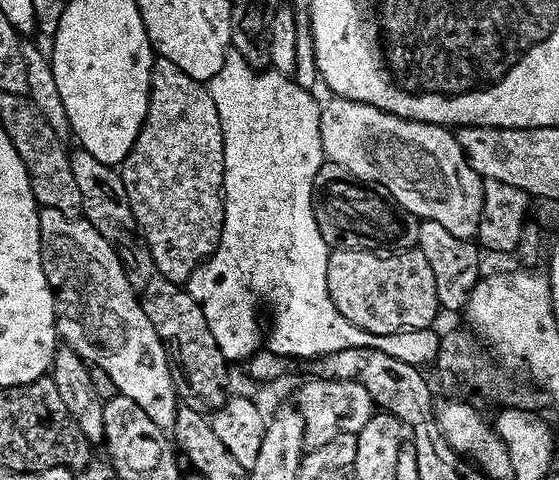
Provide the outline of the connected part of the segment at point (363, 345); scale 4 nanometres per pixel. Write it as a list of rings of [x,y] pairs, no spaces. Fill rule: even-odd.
[[[233,51],[226,54],[224,67],[220,67],[220,71],[216,71],[216,75],[208,83],[208,88],[216,103],[216,111],[220,115],[222,138],[224,139],[224,183],[222,184],[222,196],[226,202],[224,223],[214,253],[196,267],[190,280],[185,282],[184,288],[192,295],[192,299],[196,299],[196,303],[202,305],[204,319],[208,319],[208,327],[212,327],[212,335],[216,335],[220,351],[226,357],[227,362],[245,362],[246,358],[259,351],[274,353],[278,357],[287,359],[293,359],[293,357],[317,359],[345,349],[375,349],[384,351],[384,355],[392,355],[392,359],[401,359],[404,363],[412,363],[419,367],[427,367],[426,365],[430,364],[433,366],[438,360],[443,340],[440,333],[437,333],[437,328],[413,329],[392,335],[369,333],[356,327],[356,323],[348,323],[348,319],[344,319],[344,315],[340,315],[340,311],[336,311],[336,303],[332,303],[332,295],[328,295],[328,259],[332,250],[324,243],[324,239],[320,235],[320,227],[316,227],[316,215],[314,214],[314,180],[316,171],[320,171],[320,167],[324,163],[322,140],[320,139],[322,105],[319,102],[314,102],[315,94],[298,84],[293,76],[277,73],[272,67],[265,71],[252,68],[239,53]]]

